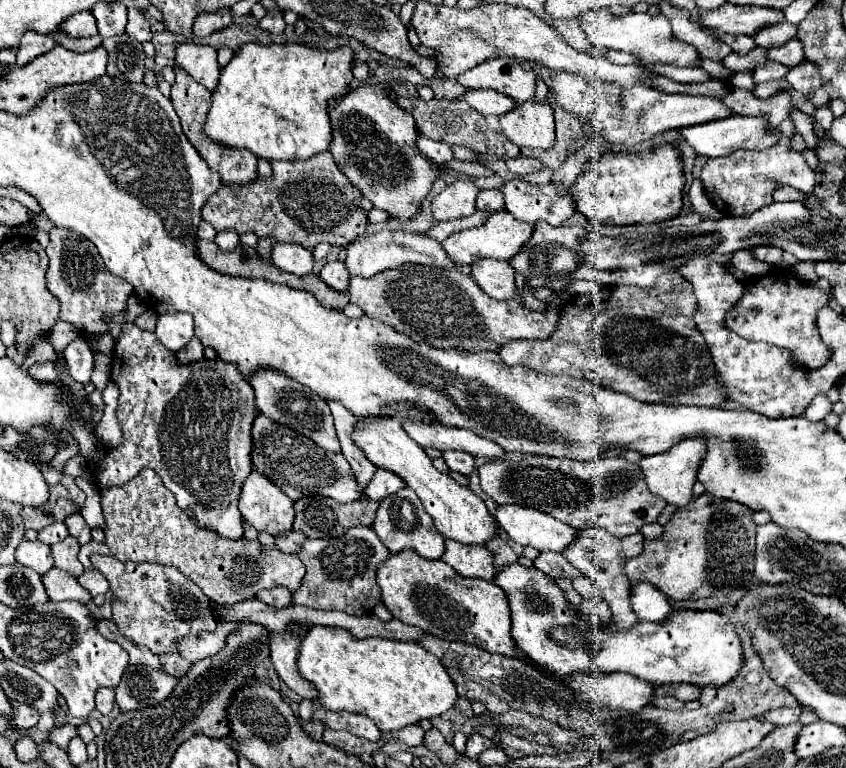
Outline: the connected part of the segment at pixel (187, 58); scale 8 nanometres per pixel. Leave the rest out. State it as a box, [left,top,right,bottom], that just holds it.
[174,43,220,91]

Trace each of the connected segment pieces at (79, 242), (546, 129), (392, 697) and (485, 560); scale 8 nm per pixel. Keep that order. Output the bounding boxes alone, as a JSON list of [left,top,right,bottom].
[[46,227,132,335],[500,103,554,149],[298,627,458,731],[442,539,494,581]]

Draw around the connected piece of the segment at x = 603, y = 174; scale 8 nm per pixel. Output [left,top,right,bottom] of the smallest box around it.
[570,145,684,225]

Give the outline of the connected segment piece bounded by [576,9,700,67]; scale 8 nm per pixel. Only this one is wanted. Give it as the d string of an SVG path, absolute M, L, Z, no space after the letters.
M592 9L592 11L584 11L576 17L580 21L580 29L586 33L586 39L590 45L596 47L606 47L606 49L616 49L616 51L624 51L624 53L634 53L642 59L642 65L648 63L670 63L670 65L678 65L678 67L696 67L698 65L698 55L696 55L696 47L672 39L672 31L670 31L670 21L664 19L664 15L656 15L650 17L648 13L630 13L624 17L616 17L612 15L608 9Z

